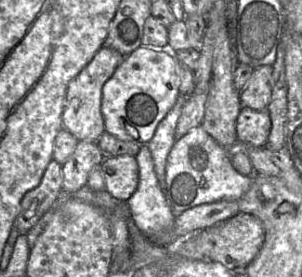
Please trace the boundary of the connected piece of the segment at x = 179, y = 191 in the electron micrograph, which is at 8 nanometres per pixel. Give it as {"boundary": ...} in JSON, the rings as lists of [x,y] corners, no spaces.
{"boundary":[[[200,125],[175,141],[167,158],[165,181],[165,197],[172,211],[181,214],[198,205],[239,199],[249,190],[252,176],[238,173],[232,165],[231,152]]]}

